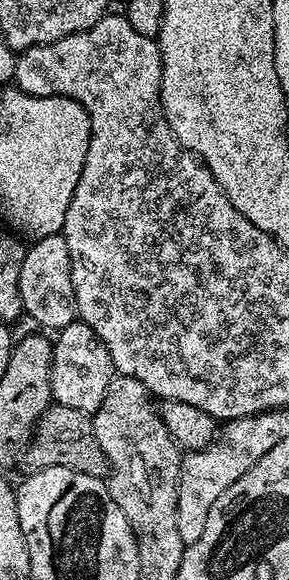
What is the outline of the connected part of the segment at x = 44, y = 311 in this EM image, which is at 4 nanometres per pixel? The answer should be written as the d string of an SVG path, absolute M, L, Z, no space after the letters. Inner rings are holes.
M62 233L36 238L26 247L19 287L26 317L31 317L39 325L36 327L47 332L58 332L64 330L69 323L76 321L69 244L65 244Z

